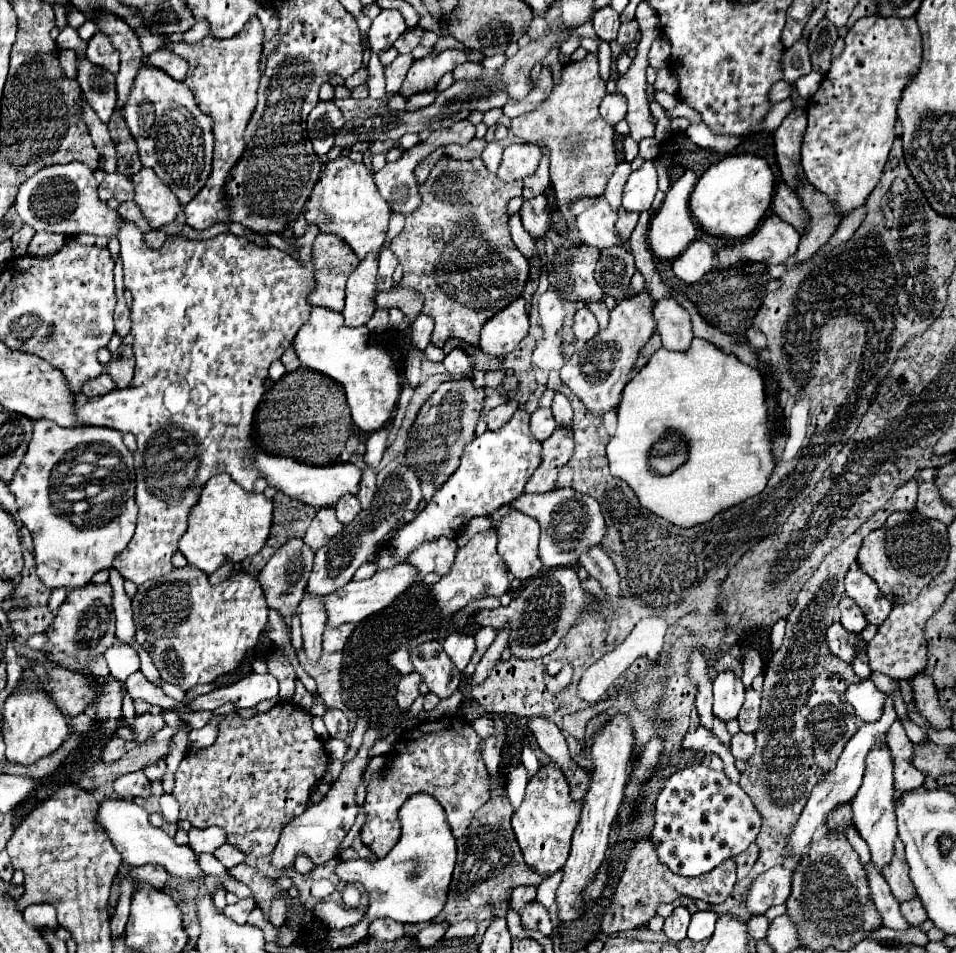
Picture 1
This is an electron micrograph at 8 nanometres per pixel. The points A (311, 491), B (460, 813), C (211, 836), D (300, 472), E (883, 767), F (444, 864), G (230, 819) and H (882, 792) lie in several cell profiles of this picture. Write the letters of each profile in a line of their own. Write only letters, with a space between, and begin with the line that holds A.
A D
B
C
E H
F
G

